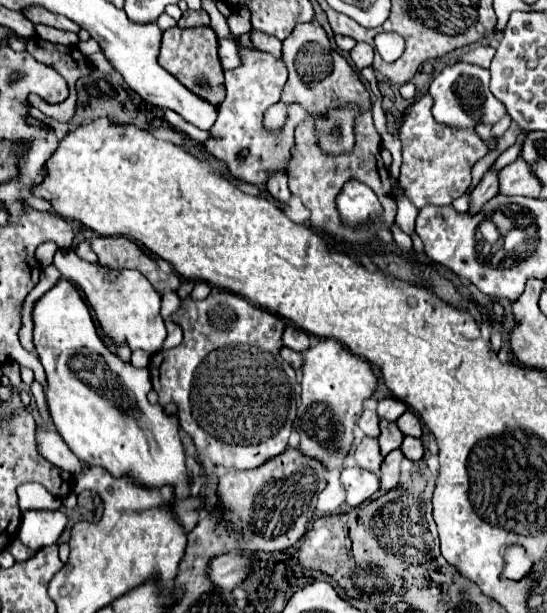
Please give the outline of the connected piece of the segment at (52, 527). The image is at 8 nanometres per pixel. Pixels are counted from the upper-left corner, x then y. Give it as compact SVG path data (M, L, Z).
M24 511L18 529L18 539L26 547L38 551L56 543L66 525L68 517L62 511Z

